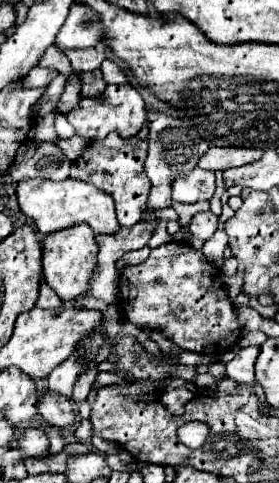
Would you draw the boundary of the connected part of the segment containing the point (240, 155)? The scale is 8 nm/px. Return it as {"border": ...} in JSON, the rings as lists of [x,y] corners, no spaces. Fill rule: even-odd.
{"border":[[[211,146],[199,160],[199,168],[203,170],[227,170],[227,168],[237,168],[237,166],[245,166],[249,162],[255,162],[257,158],[261,158],[263,150],[259,148],[217,148]]]}

